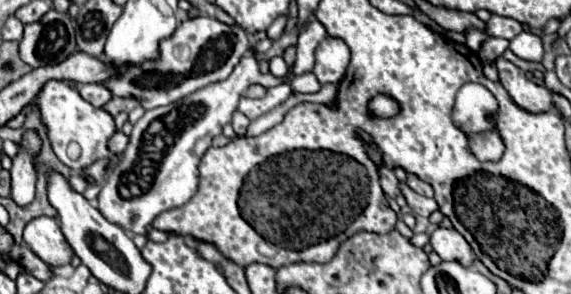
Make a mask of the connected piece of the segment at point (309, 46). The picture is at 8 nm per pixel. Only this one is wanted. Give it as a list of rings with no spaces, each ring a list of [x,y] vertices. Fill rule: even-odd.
[[[313,20],[313,22],[305,24],[305,28],[299,32],[300,58],[298,58],[298,67],[293,67],[294,75],[313,72],[313,54],[315,54],[317,44],[325,36],[327,36],[327,30],[319,20]]]

